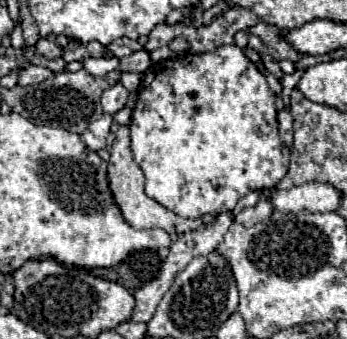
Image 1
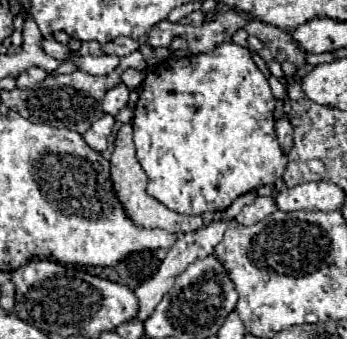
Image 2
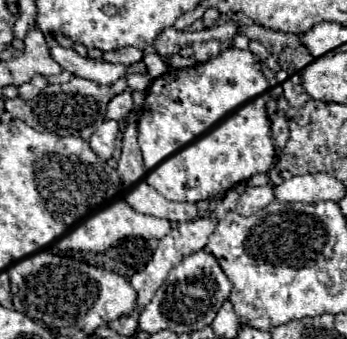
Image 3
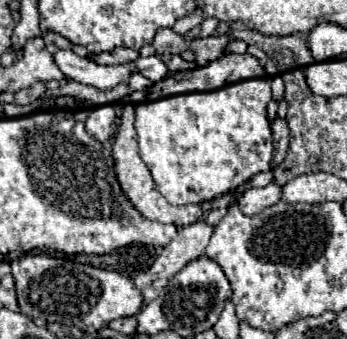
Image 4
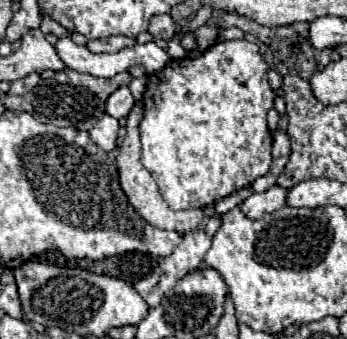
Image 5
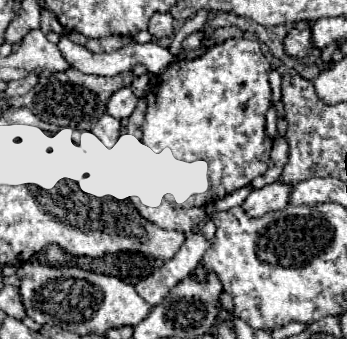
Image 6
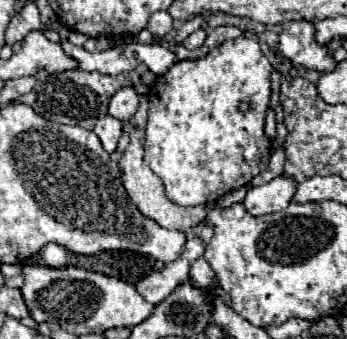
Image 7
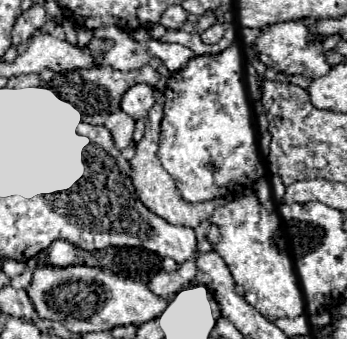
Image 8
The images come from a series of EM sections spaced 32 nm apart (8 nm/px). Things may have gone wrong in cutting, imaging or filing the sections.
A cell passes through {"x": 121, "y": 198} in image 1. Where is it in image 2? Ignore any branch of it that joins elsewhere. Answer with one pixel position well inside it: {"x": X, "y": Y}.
{"x": 130, "y": 181}

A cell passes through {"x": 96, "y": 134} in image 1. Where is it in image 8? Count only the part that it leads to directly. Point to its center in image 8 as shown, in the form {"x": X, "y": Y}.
{"x": 124, "y": 126}

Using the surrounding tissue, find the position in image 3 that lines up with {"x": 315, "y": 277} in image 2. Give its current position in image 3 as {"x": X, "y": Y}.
{"x": 311, "y": 271}

